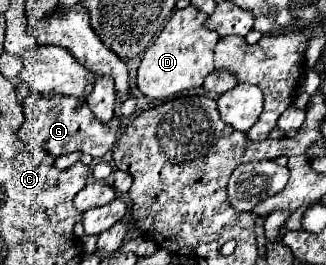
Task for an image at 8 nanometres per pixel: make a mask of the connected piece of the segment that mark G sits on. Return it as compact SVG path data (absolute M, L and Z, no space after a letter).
M31 95L23 103L25 123L23 123L23 143L29 149L45 149L53 157L81 151L93 157L103 157L117 139L119 117L115 117L109 125L99 123L87 103L79 103L79 99L63 99L63 95Z

